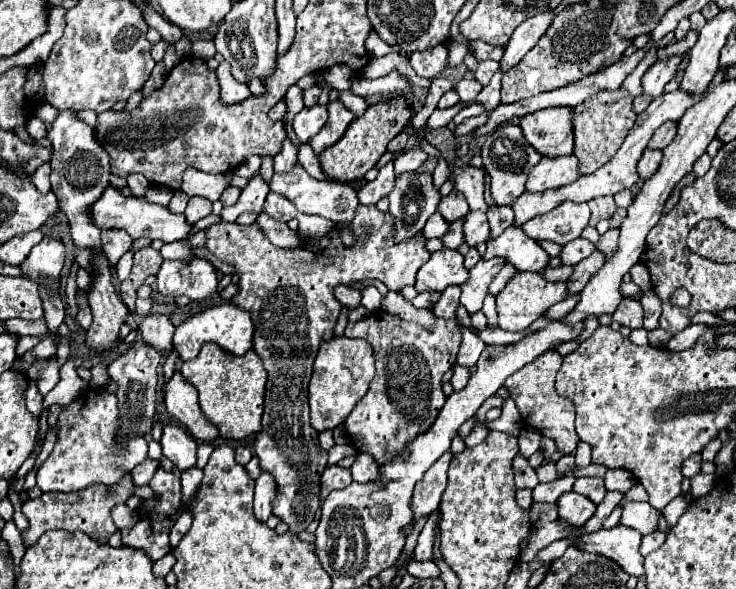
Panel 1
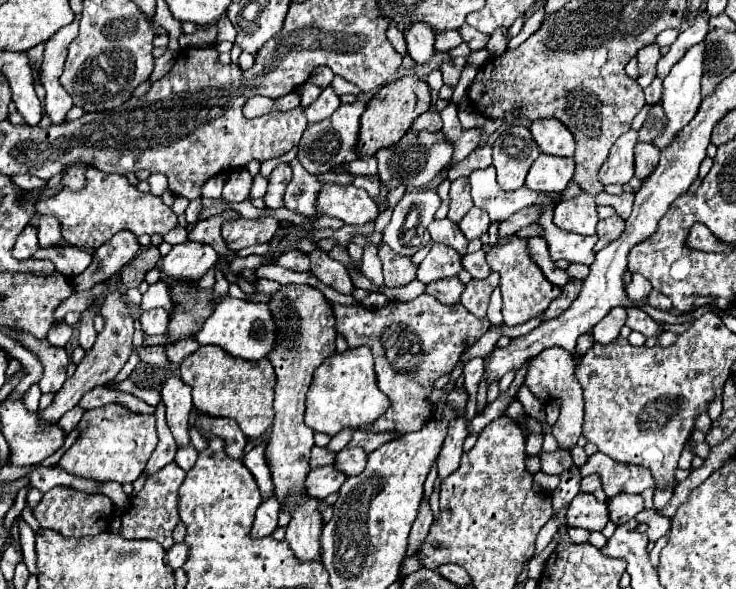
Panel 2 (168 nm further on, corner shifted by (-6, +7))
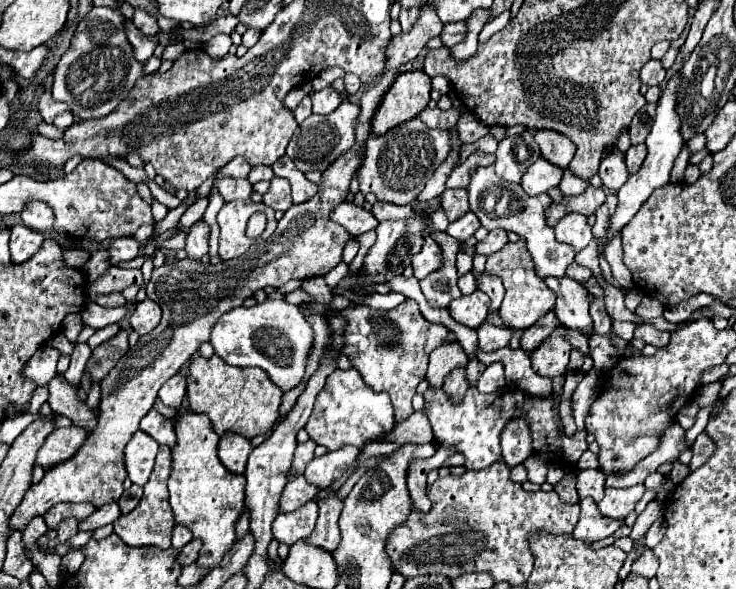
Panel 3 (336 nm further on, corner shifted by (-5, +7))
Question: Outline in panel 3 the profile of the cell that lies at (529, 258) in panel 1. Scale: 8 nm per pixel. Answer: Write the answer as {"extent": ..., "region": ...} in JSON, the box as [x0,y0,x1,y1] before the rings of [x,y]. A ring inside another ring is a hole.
{"extent":[545,278,593,336],"region":[[[545,278],[545,284],[555,292],[555,314],[567,328],[579,330],[587,336],[593,334],[593,320],[589,316],[587,290],[571,278]]]}

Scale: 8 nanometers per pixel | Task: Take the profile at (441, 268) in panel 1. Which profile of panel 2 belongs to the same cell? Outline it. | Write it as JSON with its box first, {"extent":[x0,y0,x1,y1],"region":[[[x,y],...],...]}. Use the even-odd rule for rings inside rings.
{"extent":[418,244,462,284],"region":[[[434,244],[418,266],[418,280],[424,284],[452,278],[462,272],[462,256],[446,244]]]}

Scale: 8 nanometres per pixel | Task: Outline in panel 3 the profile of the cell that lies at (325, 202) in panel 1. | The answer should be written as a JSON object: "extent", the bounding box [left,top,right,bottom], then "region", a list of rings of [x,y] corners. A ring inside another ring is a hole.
{"extent":[331,202,379,238],"region":[[[353,202],[339,204],[331,212],[331,220],[341,224],[353,238],[357,238],[357,236],[361,236],[361,234],[365,234],[369,230],[375,230],[379,226],[377,218],[371,212],[367,212],[365,208],[355,206]]]}

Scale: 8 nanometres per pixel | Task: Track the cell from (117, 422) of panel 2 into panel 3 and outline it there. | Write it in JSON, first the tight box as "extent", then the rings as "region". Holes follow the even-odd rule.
{"extent":[125,430,159,486],"region":[[[141,430],[133,434],[129,444],[125,446],[125,466],[133,484],[143,486],[149,480],[157,450],[159,444],[155,444],[155,440],[149,434],[143,434]]]}

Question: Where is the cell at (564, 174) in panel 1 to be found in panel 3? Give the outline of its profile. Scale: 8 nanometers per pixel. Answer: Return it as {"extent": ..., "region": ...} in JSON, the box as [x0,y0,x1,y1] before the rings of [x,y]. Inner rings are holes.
{"extent":[521,158,563,196],"region":[[[539,158],[523,174],[521,186],[529,196],[537,196],[537,194],[543,194],[543,192],[555,188],[559,184],[561,176],[563,176],[563,170],[559,166],[553,166],[551,162],[545,162],[543,158]]]}

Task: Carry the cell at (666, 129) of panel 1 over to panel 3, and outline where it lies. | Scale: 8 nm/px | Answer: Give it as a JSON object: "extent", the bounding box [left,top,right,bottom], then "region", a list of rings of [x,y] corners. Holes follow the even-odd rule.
{"extent":[629,104,657,144],"region":[[[645,104],[633,118],[629,126],[629,140],[631,144],[643,144],[653,122],[655,122],[655,108],[657,104]]]}

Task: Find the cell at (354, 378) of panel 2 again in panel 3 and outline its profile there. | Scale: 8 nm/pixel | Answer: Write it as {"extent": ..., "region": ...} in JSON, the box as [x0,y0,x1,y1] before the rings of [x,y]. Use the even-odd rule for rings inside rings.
{"extent":[305,368,395,450],"region":[[[351,368],[351,370],[335,370],[327,378],[325,388],[317,394],[315,408],[309,416],[305,430],[317,444],[325,446],[327,450],[339,450],[343,446],[361,448],[367,442],[381,440],[379,436],[389,434],[393,426],[395,420],[389,394],[371,390],[371,386],[367,386],[363,378],[355,372],[355,368]]]}

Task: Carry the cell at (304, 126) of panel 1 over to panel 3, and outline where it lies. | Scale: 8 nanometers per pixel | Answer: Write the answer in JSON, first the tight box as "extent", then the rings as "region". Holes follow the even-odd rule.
{"extent":[311,86,343,114],"region":[[[331,86],[313,92],[311,100],[313,100],[313,114],[331,114],[343,102],[341,94]]]}

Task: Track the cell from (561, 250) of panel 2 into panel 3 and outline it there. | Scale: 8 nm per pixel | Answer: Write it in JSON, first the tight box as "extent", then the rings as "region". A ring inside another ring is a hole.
{"extent":[469,164,575,278],"region":[[[493,164],[485,168],[477,168],[477,172],[471,176],[469,184],[469,204],[471,212],[477,214],[481,226],[487,230],[503,228],[507,232],[515,232],[527,240],[527,250],[533,256],[537,274],[541,278],[563,278],[565,268],[573,262],[575,252],[571,246],[561,244],[553,236],[553,228],[547,226],[545,222],[545,212],[553,200],[547,194],[539,196],[527,196],[519,184],[511,184],[495,174]]]}

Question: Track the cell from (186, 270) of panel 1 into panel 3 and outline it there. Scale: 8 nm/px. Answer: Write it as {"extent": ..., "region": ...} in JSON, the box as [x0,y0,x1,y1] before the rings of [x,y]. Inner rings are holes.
{"extent":[185,220,209,260],"region":[[[199,220],[195,222],[189,232],[187,232],[187,244],[185,244],[185,250],[189,254],[189,258],[193,260],[201,260],[201,256],[207,254],[207,242],[209,242],[209,224],[205,220]]]}

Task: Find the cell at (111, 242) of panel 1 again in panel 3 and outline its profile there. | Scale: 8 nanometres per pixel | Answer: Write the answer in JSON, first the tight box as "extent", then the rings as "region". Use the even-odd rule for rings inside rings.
{"extent":[109,236,141,264],"region":[[[125,236],[125,238],[117,238],[113,240],[113,244],[109,246],[109,254],[111,254],[111,264],[119,264],[125,260],[133,260],[139,256],[141,244],[133,238],[133,236]]]}

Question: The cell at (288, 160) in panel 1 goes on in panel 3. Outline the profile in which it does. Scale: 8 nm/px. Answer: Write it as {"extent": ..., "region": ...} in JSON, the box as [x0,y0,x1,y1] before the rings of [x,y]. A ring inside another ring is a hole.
{"extent":[263,178,291,210],"region":[[[273,178],[269,192],[263,196],[263,204],[271,206],[273,210],[287,210],[291,202],[291,188],[285,178]]]}

